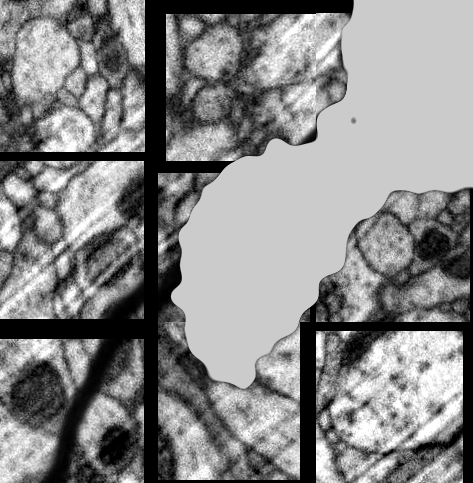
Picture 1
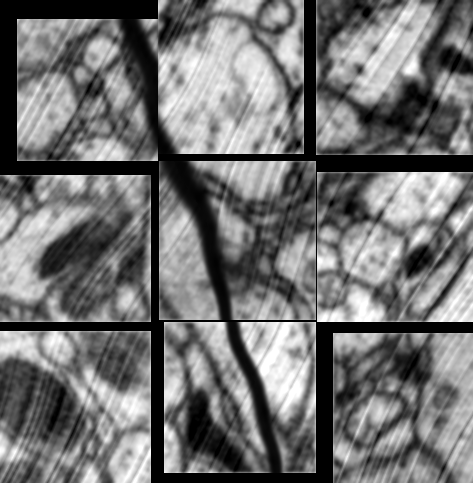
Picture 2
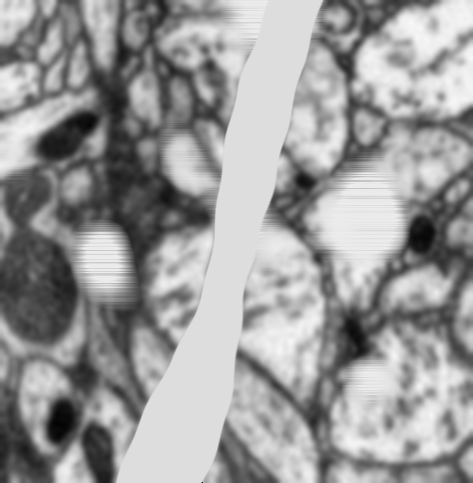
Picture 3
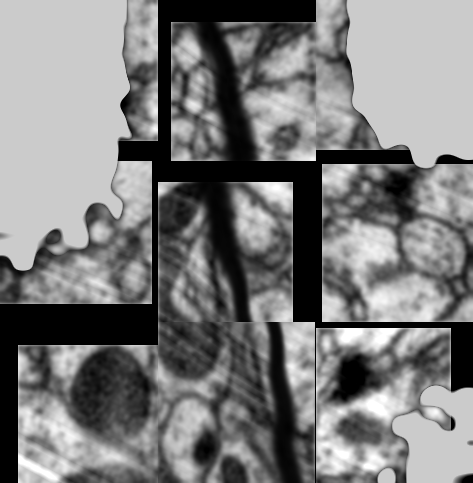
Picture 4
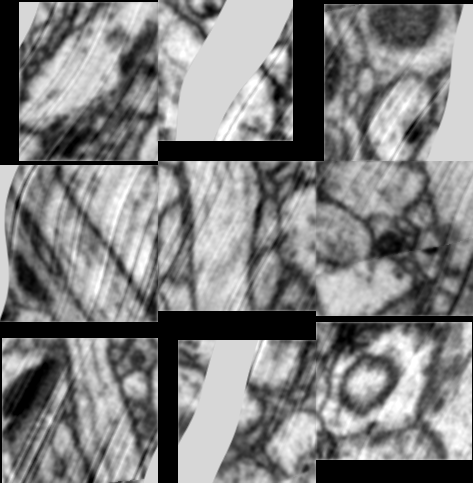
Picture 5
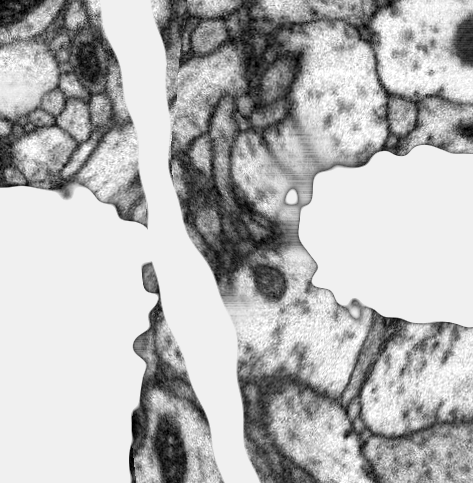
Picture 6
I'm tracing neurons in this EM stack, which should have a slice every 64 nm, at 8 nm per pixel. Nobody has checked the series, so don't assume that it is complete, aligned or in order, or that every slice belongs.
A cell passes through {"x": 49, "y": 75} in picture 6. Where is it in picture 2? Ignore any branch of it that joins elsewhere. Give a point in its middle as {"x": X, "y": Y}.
{"x": 39, "y": 108}

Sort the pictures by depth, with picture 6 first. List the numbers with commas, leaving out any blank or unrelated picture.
6, 1, 3, 4, 5, 2

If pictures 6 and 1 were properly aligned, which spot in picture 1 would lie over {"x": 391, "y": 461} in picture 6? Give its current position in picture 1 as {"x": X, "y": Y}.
{"x": 371, "y": 476}

